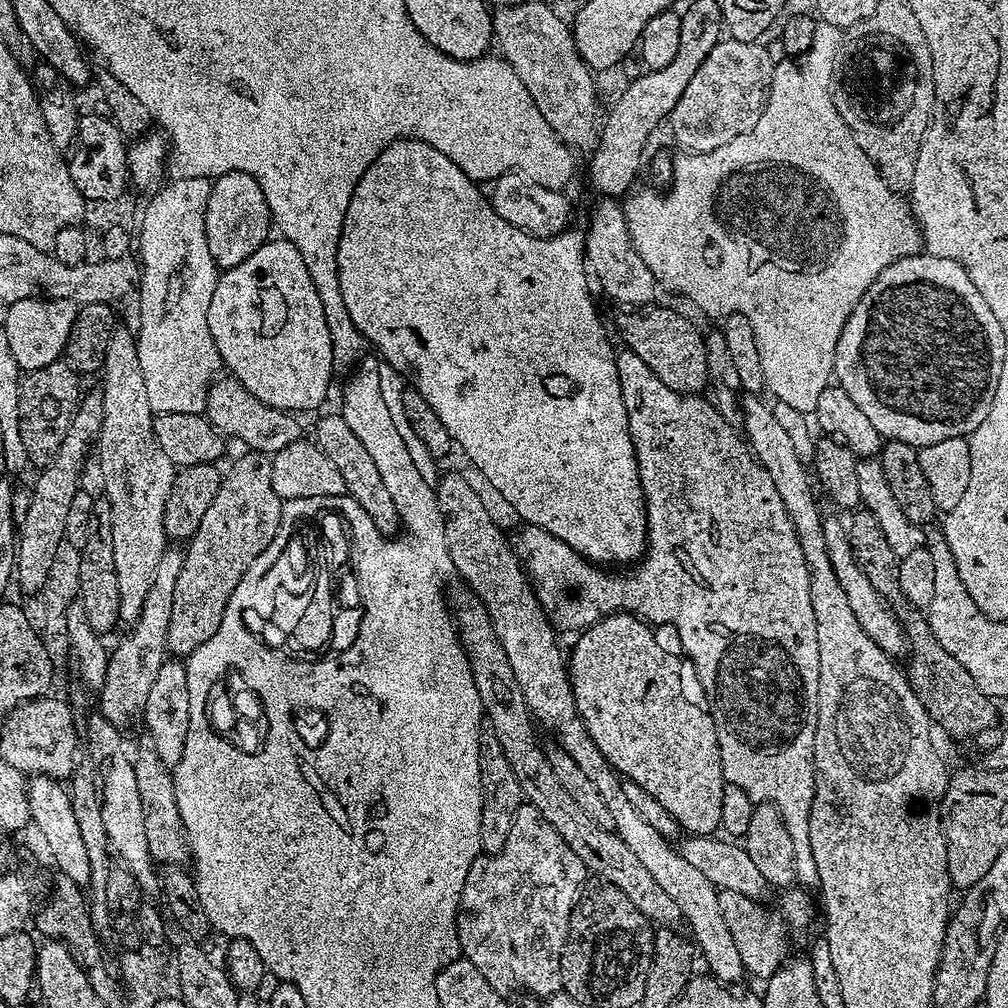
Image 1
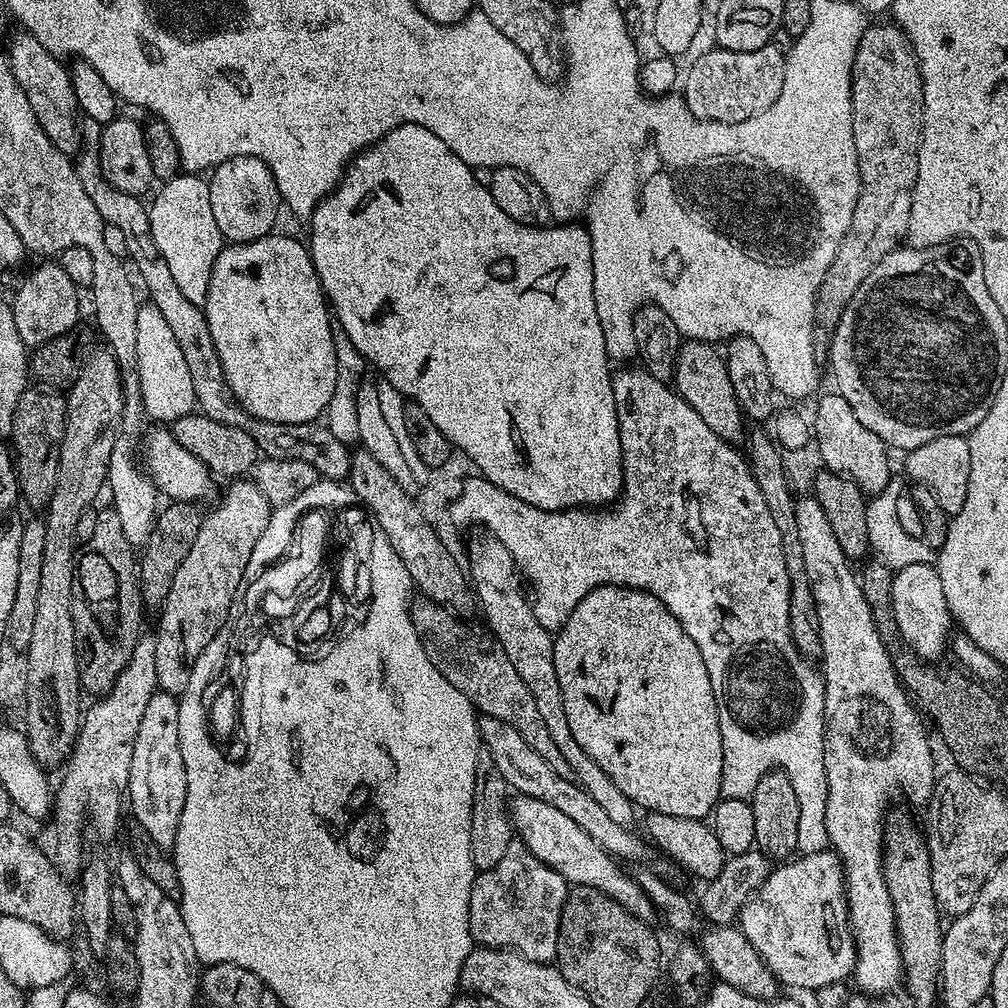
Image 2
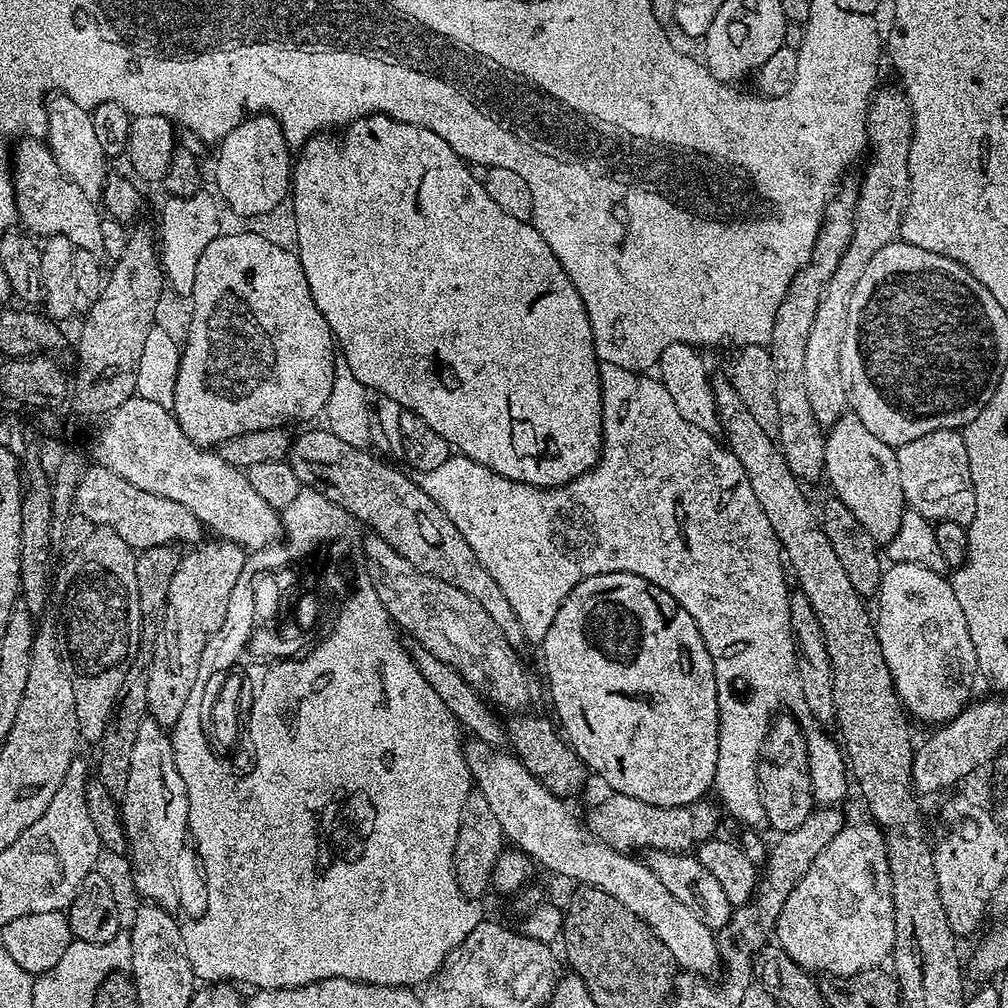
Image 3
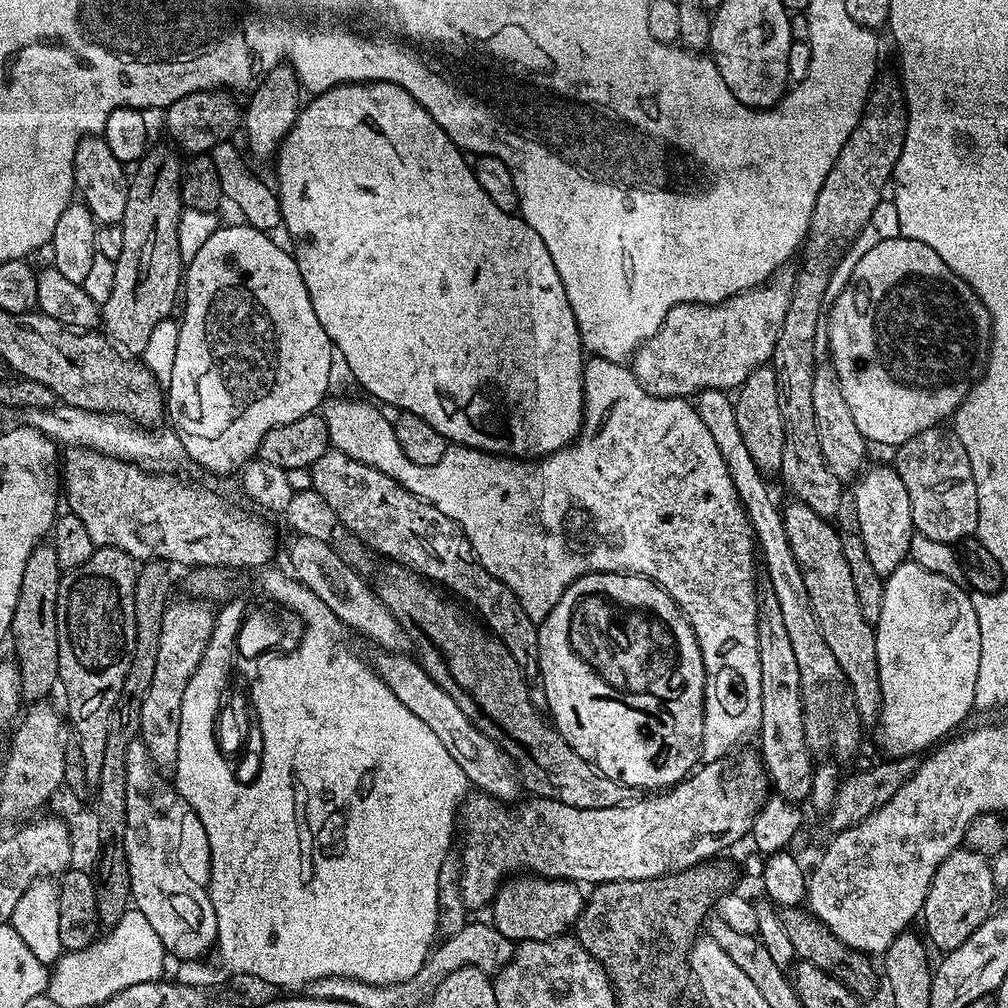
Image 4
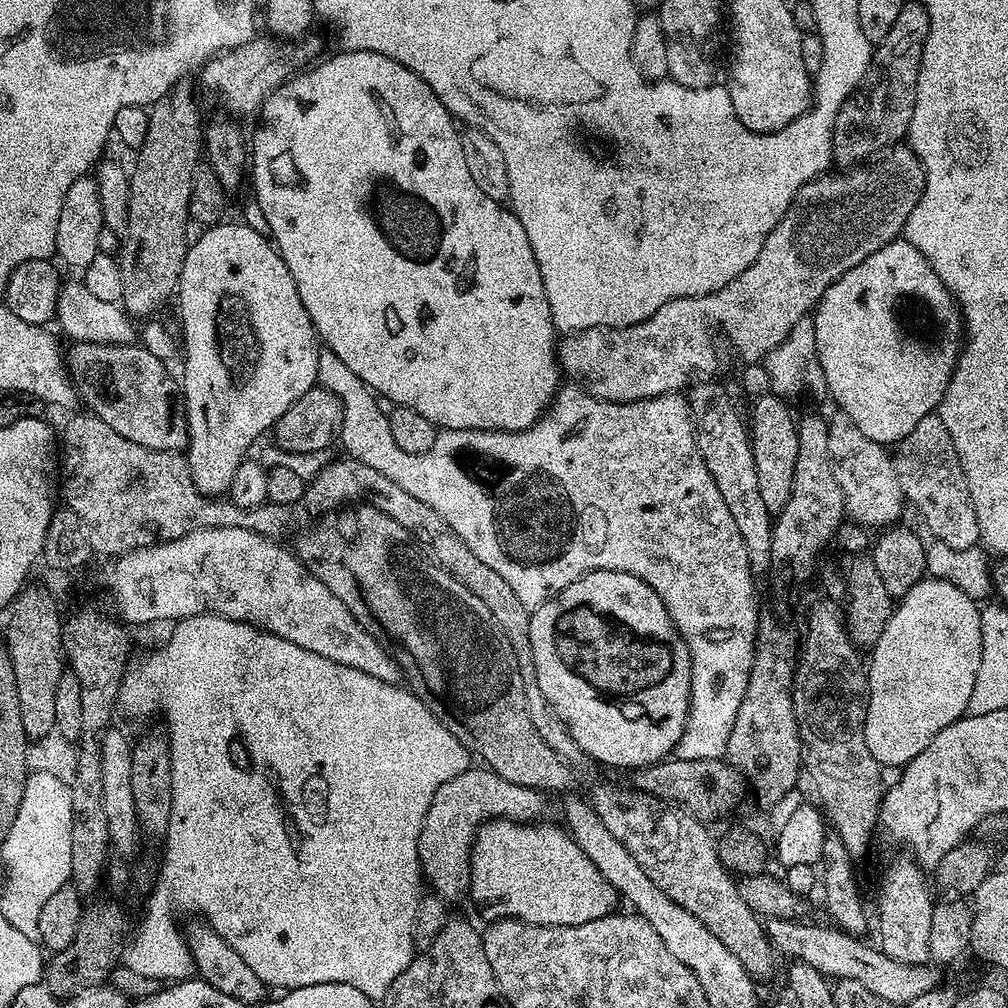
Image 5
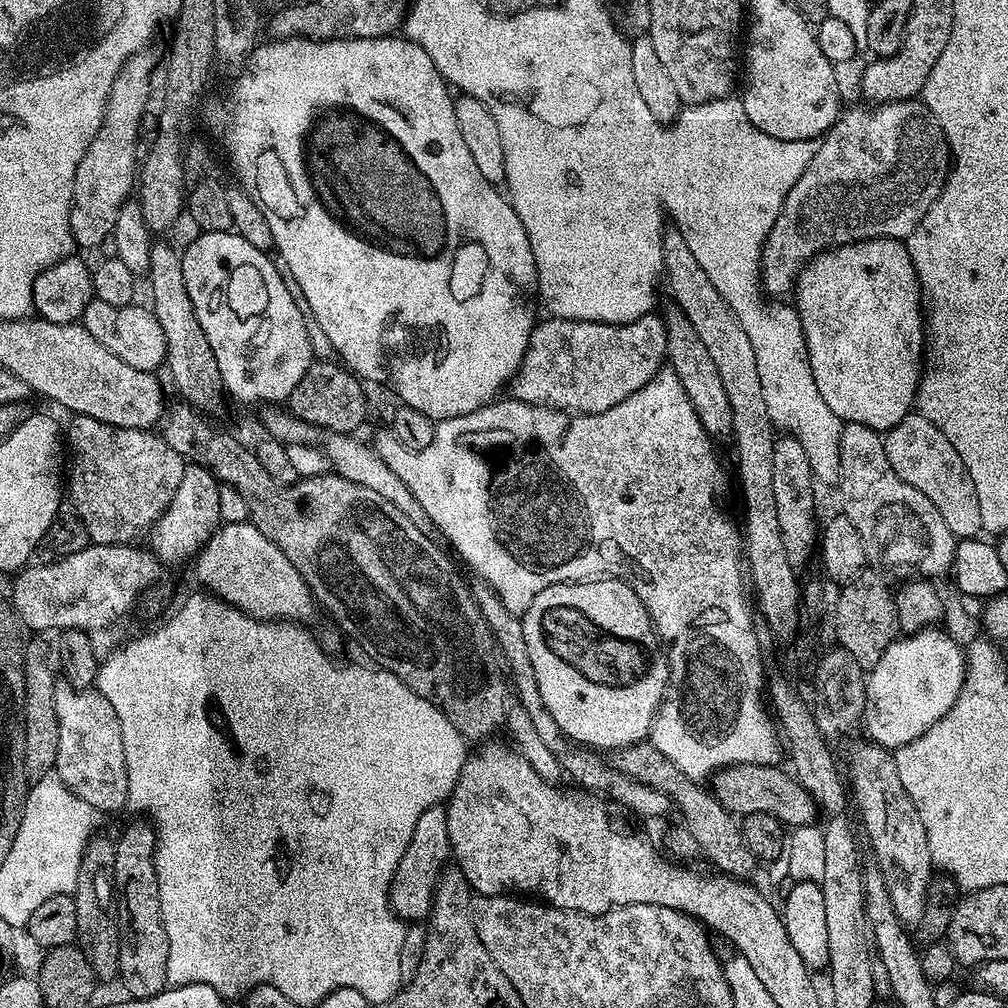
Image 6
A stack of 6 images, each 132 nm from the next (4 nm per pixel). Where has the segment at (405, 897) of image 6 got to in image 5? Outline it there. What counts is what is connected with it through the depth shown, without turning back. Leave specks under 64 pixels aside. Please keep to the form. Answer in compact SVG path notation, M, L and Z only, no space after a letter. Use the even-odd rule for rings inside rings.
M469 766L465 772L450 778L450 782L442 782L430 802L430 810L426 810L426 818L422 822L422 834L418 834L418 858L420 859L420 875L426 881L433 893L445 902L465 899L470 886L470 858L472 843L476 830L489 820L519 820L521 822L536 822L547 810L545 793L538 788L518 786L514 782L506 782L497 772L487 766Z

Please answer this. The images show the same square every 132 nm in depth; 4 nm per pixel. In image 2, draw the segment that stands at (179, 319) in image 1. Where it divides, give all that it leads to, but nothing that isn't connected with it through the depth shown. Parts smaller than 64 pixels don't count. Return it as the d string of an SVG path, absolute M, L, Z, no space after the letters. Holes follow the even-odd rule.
M181 174L173 180L163 181L160 193L150 201L148 208L154 242L166 260L172 264L210 264L218 258L226 241L214 222L214 209L210 207L210 186L200 174ZM141 306L138 310L138 362L136 373L140 379L140 400L143 411L161 425L171 425L172 421L183 416L193 415L197 411L197 402L189 367L185 355L178 346L178 339L169 327L169 323L153 306Z

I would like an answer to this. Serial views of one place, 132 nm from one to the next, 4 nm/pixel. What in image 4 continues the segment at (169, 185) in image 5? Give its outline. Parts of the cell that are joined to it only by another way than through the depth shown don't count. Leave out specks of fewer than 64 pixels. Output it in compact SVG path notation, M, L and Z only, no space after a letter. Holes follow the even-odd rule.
M153 147L144 153L144 156L135 165L136 173L132 172L130 176L130 183L128 186L129 196L126 198L125 216L119 223L119 226L124 233L122 234L122 254L115 261L116 269L114 270L114 291L110 293L110 298L102 306L102 328L105 333L125 353L128 354L142 354L146 350L146 341L150 339L150 334L154 330L154 326L165 323L169 319L168 316L172 312L172 307L177 307L178 297L182 292L182 261L180 258L180 251L178 250L178 222L180 221L180 214L182 205L180 203L180 181L182 179L182 160L175 151L167 152L164 148Z

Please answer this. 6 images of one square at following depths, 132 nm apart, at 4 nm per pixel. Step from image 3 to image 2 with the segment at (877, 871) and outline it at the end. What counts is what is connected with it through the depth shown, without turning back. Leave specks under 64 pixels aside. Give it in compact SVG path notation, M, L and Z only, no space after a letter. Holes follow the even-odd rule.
M825 850L809 856L800 854L781 864L784 864L781 868L780 865L773 867L759 891L747 898L738 917L740 931L746 934L750 945L770 966L781 985L815 990L847 981L856 970L856 940L852 936L850 901L841 857Z

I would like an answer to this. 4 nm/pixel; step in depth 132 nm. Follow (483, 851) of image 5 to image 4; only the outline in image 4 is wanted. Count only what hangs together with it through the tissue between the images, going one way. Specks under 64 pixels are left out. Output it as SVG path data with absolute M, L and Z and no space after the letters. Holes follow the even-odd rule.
M517 874L504 881L496 892L490 905L490 923L496 927L498 934L513 942L521 940L552 940L555 936L563 936L575 925L580 911L584 909L585 897L580 896L581 889L570 880L550 880L546 876Z

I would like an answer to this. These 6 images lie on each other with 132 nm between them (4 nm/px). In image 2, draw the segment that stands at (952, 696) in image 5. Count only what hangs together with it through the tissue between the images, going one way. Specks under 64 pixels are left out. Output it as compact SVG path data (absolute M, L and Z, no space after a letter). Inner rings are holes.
M931 564L906 566L892 578L892 618L896 622L896 632L905 640L907 647L925 662L939 661L944 647L949 647L948 631L954 627L952 611L946 606L946 593L942 591L942 578Z

